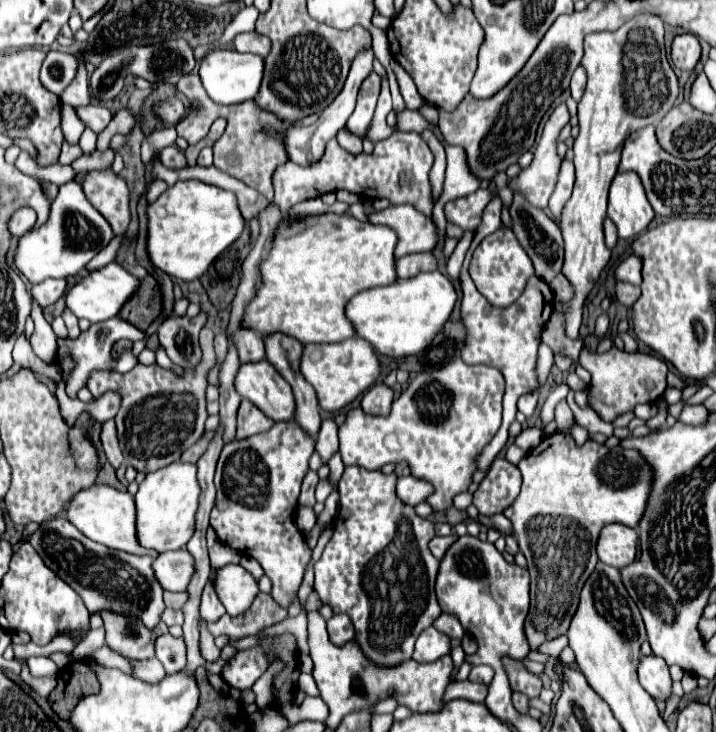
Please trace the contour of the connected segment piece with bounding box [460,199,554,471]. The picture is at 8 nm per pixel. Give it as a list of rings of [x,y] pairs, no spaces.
[[[494,199],[486,205],[484,213],[482,213],[482,223],[478,225],[478,229],[474,231],[474,239],[472,245],[466,253],[464,259],[464,267],[462,267],[462,275],[460,275],[460,285],[462,285],[462,305],[460,305],[460,319],[462,325],[466,329],[466,339],[464,339],[464,347],[462,347],[462,359],[466,363],[482,363],[482,365],[490,365],[496,367],[506,381],[506,391],[504,391],[504,413],[502,413],[502,425],[498,429],[498,433],[494,435],[494,439],[482,449],[482,453],[476,457],[476,465],[480,467],[480,471],[486,471],[490,467],[490,463],[496,459],[498,451],[506,445],[508,441],[508,427],[516,417],[516,403],[524,393],[530,393],[534,389],[538,389],[538,379],[536,379],[536,353],[538,353],[538,345],[540,345],[540,333],[544,323],[548,321],[552,309],[554,309],[554,295],[548,287],[546,281],[540,279],[530,279],[524,293],[508,307],[494,307],[490,305],[476,289],[472,277],[468,275],[468,265],[472,259],[474,249],[478,247],[478,243],[494,233],[502,221],[500,221],[500,209],[502,209],[502,201]]]

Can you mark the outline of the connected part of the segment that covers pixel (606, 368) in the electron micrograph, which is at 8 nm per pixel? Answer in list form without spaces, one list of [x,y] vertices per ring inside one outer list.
[[[612,347],[606,353],[580,353],[580,365],[590,371],[590,391],[588,391],[588,405],[600,415],[602,421],[612,423],[618,415],[632,411],[638,403],[654,403],[662,397],[666,389],[666,373],[668,367],[658,357],[648,353],[624,353],[618,347]]]

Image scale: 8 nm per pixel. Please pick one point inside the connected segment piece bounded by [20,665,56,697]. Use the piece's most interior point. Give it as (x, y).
(44, 686)

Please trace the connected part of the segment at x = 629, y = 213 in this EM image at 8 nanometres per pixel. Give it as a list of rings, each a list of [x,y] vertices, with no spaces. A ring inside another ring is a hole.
[[[618,173],[610,185],[608,217],[618,227],[620,239],[640,235],[654,219],[654,209],[644,197],[636,173]]]

